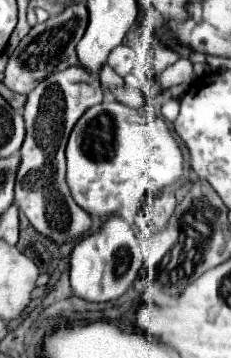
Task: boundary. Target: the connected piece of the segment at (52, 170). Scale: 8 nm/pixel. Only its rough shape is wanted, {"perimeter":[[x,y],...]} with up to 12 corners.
{"perimeter":[[80,67],[24,107],[16,205],[56,243],[88,233],[66,185],[66,141],[104,99]]}

